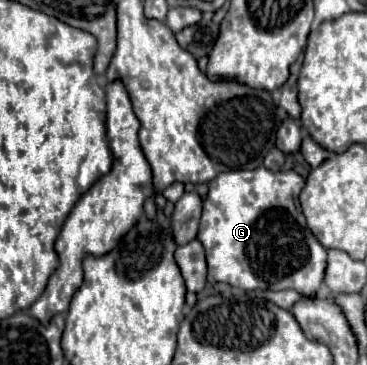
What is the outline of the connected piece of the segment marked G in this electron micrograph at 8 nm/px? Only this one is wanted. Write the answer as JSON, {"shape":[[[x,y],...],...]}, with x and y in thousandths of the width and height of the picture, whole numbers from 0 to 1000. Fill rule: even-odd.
{"shape":[[[706,455],[706,460],[689,460],[689,466],[646,466],[646,471],[608,471],[597,482],[586,482],[586,493],[569,499],[569,532],[553,553],[553,592],[548,592],[548,652],[537,647],[537,658],[553,663],[559,674],[559,701],[569,712],[569,756],[564,767],[575,778],[586,773],[613,773],[613,778],[629,778],[629,784],[646,784],[646,789],[662,789],[662,795],[809,795],[815,805],[826,811],[853,811],[875,795],[875,773],[880,773],[880,745],[886,745],[886,707],[891,707],[891,685],[858,658],[858,647],[847,641],[847,630],[837,625],[831,614],[831,592],[820,581],[820,564],[815,564],[815,526],[826,521],[831,510],[831,493],[804,471],[804,466],[760,466],[760,471],[744,471],[722,455]]]}

